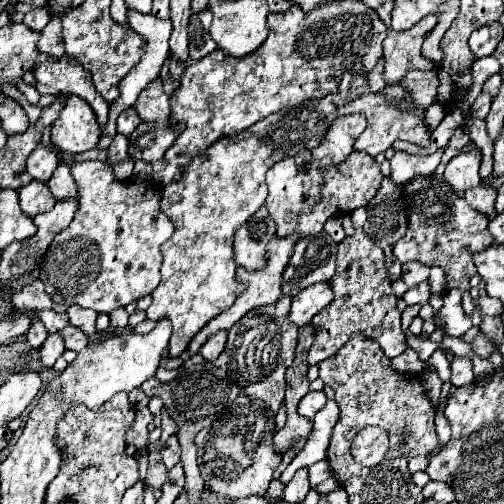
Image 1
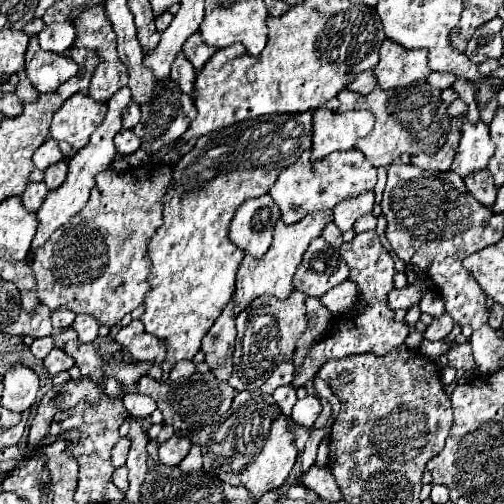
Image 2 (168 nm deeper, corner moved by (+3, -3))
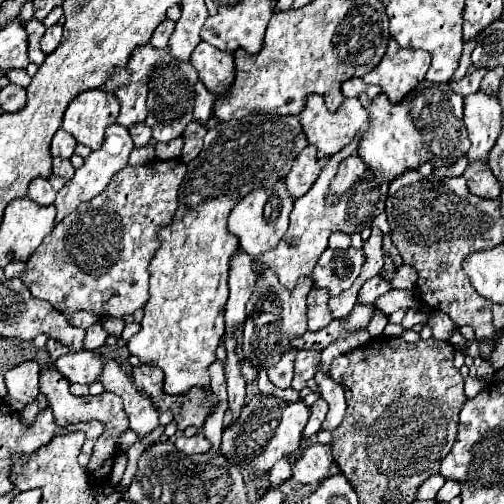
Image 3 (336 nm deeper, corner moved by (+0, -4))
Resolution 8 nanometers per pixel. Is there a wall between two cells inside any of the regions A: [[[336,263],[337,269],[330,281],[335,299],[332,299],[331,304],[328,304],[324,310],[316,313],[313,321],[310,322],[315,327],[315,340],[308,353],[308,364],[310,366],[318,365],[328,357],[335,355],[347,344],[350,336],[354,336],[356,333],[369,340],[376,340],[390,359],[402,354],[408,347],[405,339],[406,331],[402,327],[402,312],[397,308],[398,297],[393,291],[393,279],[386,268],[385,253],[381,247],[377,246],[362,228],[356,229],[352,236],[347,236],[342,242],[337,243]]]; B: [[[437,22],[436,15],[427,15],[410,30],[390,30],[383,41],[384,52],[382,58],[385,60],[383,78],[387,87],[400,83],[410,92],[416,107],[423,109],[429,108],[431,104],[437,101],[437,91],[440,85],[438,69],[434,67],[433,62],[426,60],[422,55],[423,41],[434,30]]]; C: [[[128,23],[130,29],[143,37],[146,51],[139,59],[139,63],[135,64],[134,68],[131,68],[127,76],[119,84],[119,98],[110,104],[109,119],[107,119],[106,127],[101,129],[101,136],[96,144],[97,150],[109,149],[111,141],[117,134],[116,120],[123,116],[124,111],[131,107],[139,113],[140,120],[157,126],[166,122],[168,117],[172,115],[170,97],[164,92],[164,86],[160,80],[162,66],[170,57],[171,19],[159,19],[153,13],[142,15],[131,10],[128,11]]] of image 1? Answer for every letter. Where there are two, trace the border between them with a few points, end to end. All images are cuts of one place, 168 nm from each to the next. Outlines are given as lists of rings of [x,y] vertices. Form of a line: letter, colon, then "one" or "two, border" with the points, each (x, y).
A: one
B: two, border (434, 67), (423, 70), (411, 69), (399, 82)
C: two, border (159, 79), (151, 81), (138, 94), (133, 106)

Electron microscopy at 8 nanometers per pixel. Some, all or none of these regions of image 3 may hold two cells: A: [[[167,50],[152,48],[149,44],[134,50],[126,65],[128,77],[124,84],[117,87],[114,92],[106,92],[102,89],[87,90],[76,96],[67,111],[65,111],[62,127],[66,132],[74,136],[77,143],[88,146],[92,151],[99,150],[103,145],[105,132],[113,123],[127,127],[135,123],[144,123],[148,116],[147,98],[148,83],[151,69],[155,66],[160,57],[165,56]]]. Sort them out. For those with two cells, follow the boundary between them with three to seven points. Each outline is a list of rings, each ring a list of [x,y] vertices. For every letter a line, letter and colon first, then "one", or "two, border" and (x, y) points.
A: two, border (114, 92), (114, 96), (119, 104), (116, 122)

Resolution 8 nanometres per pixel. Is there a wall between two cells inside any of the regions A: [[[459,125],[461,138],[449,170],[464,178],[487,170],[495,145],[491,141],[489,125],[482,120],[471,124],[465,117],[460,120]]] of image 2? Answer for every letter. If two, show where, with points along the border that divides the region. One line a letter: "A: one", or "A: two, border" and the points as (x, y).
A: one

